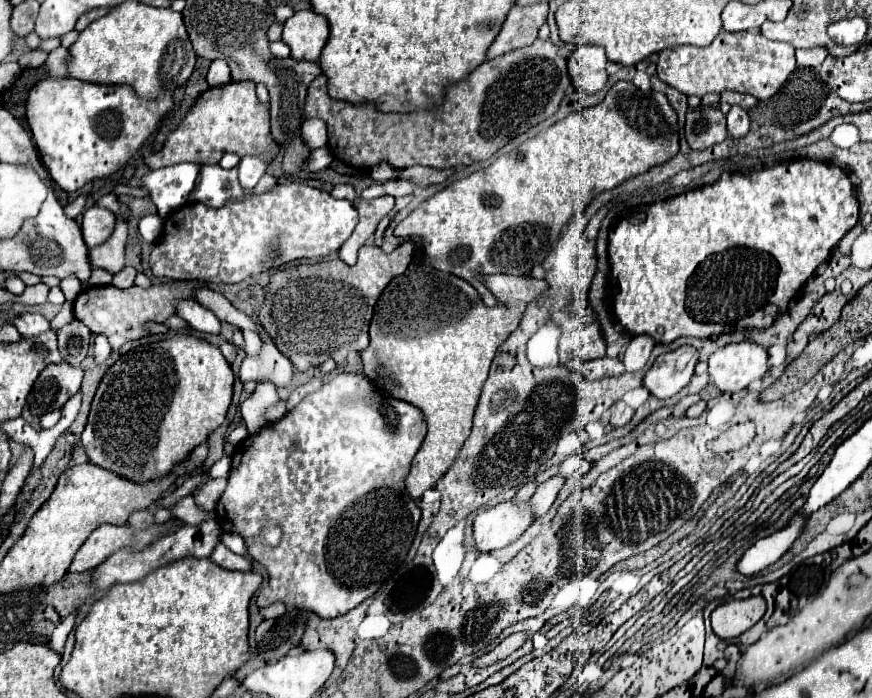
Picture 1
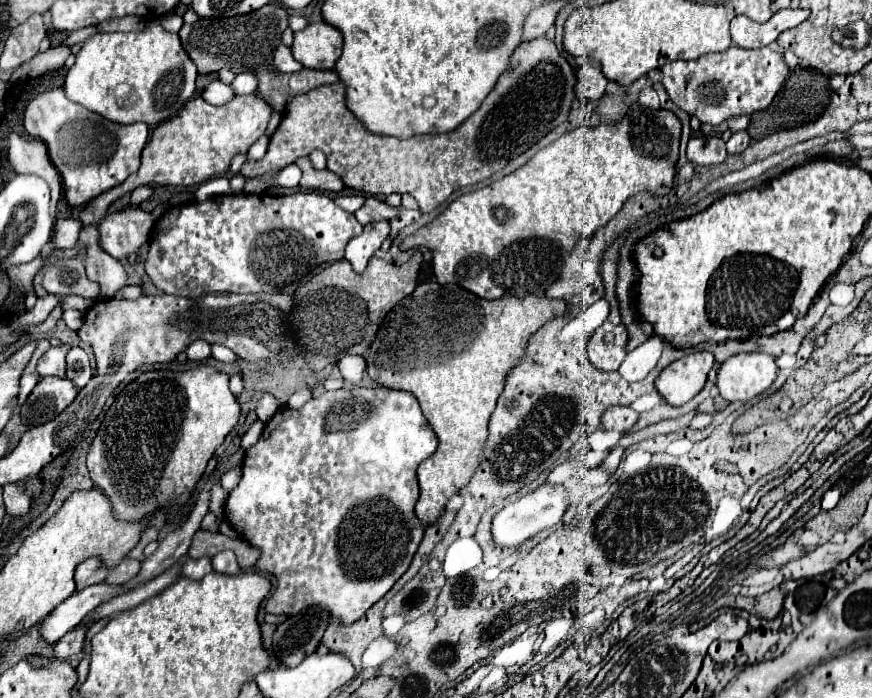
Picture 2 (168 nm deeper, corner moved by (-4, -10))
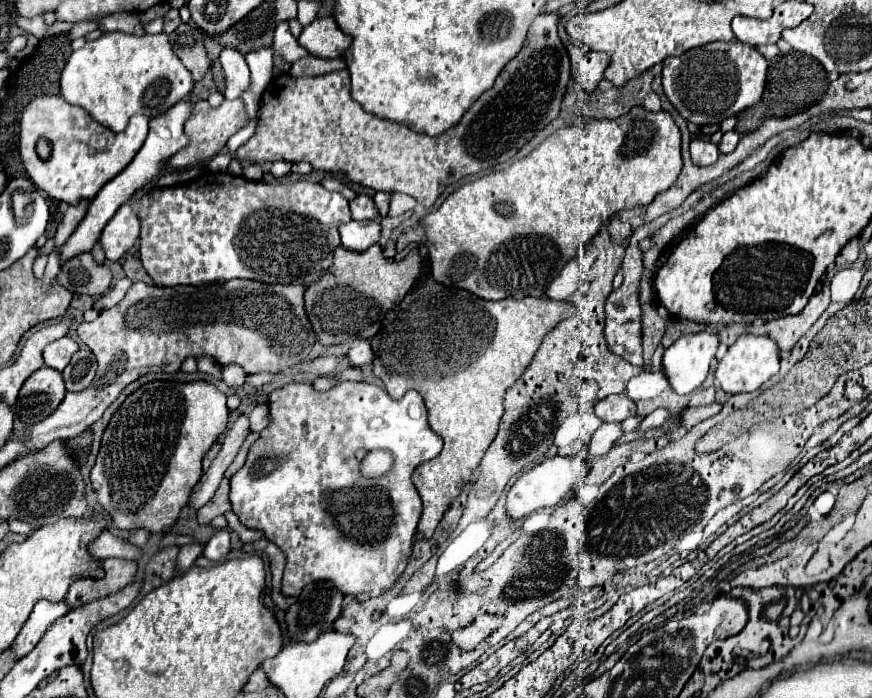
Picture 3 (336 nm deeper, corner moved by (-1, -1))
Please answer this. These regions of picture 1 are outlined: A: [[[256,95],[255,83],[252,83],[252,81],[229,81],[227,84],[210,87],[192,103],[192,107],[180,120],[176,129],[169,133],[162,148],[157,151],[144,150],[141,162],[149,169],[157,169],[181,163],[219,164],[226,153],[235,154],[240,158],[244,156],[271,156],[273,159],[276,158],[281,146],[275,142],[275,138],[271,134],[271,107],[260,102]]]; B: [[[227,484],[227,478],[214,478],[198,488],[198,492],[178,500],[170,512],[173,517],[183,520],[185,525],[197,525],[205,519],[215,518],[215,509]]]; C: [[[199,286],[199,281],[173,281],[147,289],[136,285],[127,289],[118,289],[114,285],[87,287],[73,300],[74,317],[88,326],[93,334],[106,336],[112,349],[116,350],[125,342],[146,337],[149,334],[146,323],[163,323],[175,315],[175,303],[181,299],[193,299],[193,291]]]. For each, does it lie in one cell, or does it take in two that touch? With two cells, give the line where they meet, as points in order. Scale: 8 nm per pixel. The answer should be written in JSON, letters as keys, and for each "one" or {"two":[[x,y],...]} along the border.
{"A":"one","B":{"two":[[193,496],[194,503],[199,509],[214,511]]},"C":"one"}

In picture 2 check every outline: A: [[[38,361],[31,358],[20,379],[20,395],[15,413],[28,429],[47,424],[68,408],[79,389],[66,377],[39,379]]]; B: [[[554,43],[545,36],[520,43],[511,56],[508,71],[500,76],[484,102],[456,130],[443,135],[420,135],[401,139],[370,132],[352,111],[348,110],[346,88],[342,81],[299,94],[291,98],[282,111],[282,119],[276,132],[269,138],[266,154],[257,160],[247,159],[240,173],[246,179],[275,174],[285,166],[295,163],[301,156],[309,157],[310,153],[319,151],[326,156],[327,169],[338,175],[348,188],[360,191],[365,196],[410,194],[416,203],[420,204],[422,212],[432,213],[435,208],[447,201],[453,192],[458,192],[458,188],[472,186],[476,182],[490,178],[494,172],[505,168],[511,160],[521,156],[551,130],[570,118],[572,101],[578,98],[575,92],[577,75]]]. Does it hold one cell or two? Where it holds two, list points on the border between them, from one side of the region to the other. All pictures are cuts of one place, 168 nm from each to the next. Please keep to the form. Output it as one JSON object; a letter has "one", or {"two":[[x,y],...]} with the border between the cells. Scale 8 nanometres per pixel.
{"A":{"two":[[39,379],[19,407],[19,413]]},"B":"one"}

